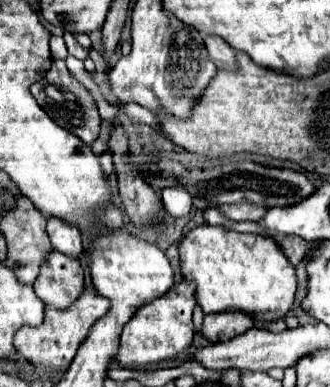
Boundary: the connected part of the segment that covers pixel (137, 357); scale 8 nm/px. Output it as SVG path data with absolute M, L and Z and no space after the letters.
M185 281L173 287L165 297L159 297L157 301L151 301L149 305L141 307L135 313L135 317L125 323L117 361L129 369L155 367L187 353L187 349L193 345L193 335L195 335L195 327L191 321L193 307L195 307L195 287Z

